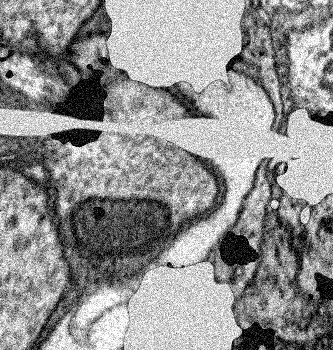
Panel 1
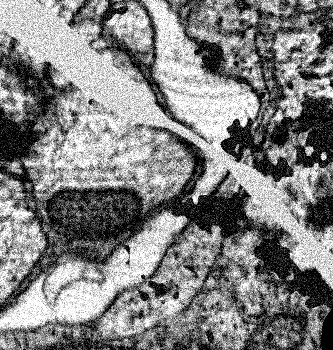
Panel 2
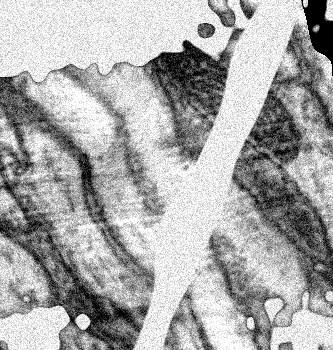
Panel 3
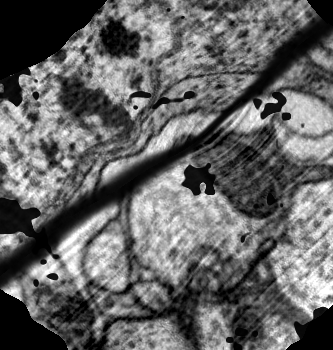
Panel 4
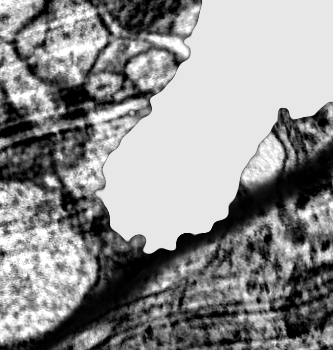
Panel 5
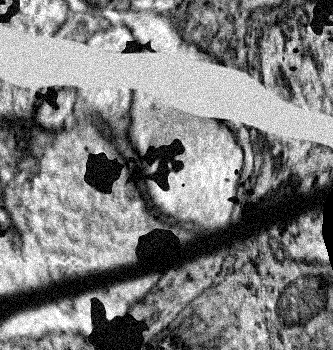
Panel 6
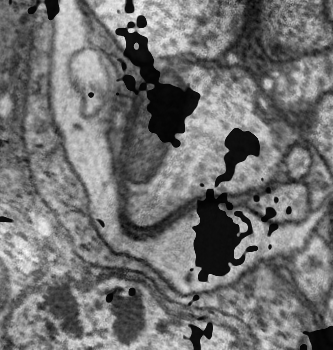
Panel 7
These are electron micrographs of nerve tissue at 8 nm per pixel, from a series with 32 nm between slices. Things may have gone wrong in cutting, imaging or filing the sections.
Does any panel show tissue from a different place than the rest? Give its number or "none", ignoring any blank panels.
3

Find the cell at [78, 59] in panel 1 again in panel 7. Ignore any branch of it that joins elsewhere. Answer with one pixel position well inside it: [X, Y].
[296, 161]

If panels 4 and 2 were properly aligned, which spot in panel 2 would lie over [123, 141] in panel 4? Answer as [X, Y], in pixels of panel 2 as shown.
[263, 127]

